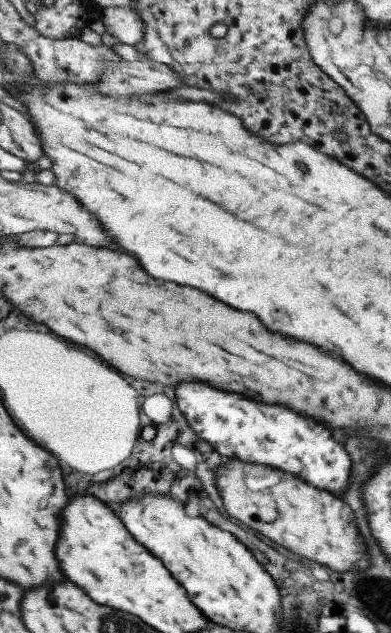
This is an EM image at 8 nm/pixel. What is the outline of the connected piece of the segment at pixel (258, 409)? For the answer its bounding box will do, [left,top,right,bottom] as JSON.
[176,382,354,495]

